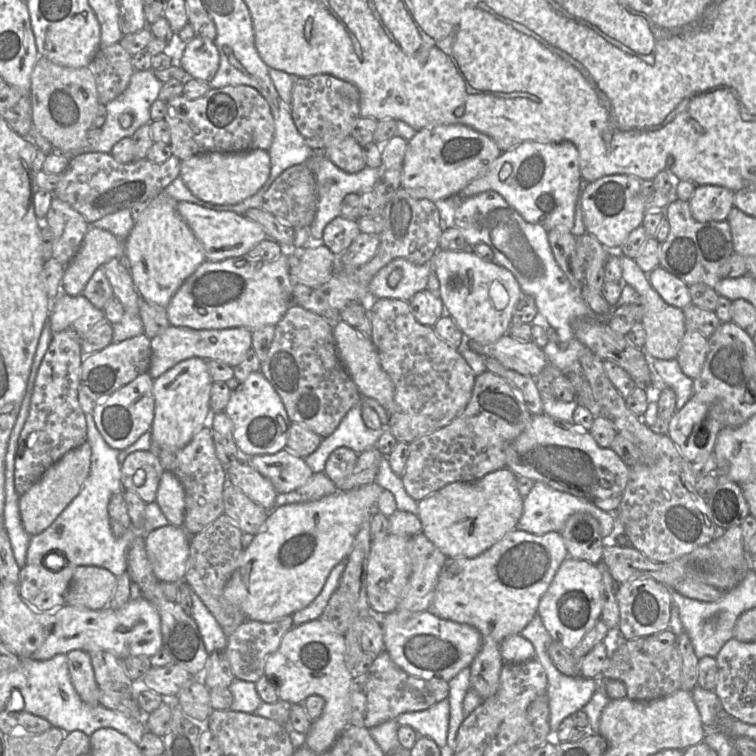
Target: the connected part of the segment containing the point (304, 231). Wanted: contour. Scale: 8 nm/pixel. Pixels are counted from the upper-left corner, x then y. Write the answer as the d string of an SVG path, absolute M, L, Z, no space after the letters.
M322 153L312 154L309 162L306 162L310 170L314 173L317 184L317 211L314 221L309 227L294 228L295 235L292 246L283 246L288 253L298 254L298 251L308 240L309 234L314 239L321 239L325 226L334 218L341 215L341 203L345 195L349 193L361 194L373 190L380 173L380 169L366 166L357 173L346 173L339 169Z

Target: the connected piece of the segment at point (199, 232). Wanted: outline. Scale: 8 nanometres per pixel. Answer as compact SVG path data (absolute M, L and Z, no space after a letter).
M179 201L177 210L202 244L206 260L211 262L245 256L268 238L262 225L232 211L215 211L186 201Z

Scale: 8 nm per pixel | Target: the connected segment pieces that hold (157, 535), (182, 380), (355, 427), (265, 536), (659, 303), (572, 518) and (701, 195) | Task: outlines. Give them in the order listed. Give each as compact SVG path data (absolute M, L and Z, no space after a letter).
M171 524L146 535L146 553L159 581L167 583L184 581L191 536L183 526Z
M199 357L183 360L154 379L155 415L150 433L161 449L181 449L203 427L211 429L212 416L215 414L210 408L212 384L207 361Z
M360 402L347 412L336 430L322 438L319 447L304 460L313 473L324 473L327 459L335 449L347 447L359 455L374 448L385 430L384 427L372 430L365 425Z
M374 482L350 491L336 491L335 493L325 496L317 501L287 504L272 509L269 512L269 515L265 521L265 525L261 531L255 534L251 544L247 548L243 549L240 557L240 563L225 585L225 598L231 604L238 606L245 614L246 619L263 623L271 623L284 616L293 615L295 612L308 606L321 592L331 570L340 562L347 560L361 525L367 517L372 517L375 513L377 501L383 490L384 489L380 485Z
M621 256L622 281L633 287L643 298L644 314L642 324L645 328L644 351L649 357L670 360L676 358L686 326L682 309L667 304L651 286L647 274L643 272L634 259Z
M578 512L570 515L561 535L570 557L595 565L602 561L603 547L608 542L601 535L599 521L591 514Z
M697 185L688 202L695 220L724 221L734 207L734 192L720 185Z

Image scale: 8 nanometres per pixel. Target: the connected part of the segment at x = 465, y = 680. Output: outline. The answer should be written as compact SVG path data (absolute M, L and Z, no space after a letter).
M470 667L462 669L449 682L450 718L447 733L447 744L452 753L456 749L456 737L458 730L464 721L463 701L470 686Z

